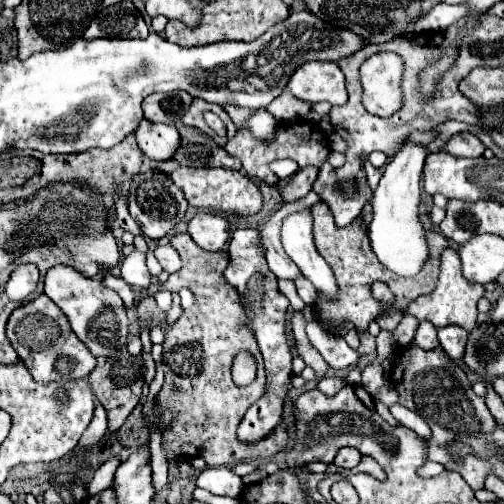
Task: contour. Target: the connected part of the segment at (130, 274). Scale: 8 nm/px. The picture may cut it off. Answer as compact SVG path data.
M134 250L130 256L122 262L122 278L134 288L134 290L146 290L150 286L150 272L146 268L146 256L138 250Z

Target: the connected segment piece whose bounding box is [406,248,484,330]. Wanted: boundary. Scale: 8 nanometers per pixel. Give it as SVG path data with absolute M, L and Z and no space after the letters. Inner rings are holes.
M446 248L440 256L440 278L438 278L438 284L436 284L434 292L428 294L428 296L420 296L414 302L410 302L406 314L412 314L418 320L430 320L436 328L456 324L456 326L462 326L464 330L472 330L476 326L476 316L478 316L476 302L482 296L484 296L484 288L480 284L468 282L462 276L458 254L452 248Z

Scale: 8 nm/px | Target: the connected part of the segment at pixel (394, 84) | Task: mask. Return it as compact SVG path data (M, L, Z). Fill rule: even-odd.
M394 52L370 56L360 68L362 104L370 114L390 116L402 106L400 78L404 64Z

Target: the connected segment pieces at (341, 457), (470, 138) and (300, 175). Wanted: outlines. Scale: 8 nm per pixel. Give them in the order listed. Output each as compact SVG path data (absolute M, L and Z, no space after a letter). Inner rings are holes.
M340 448L338 454L336 454L336 458L334 458L334 464L340 466L340 468L350 470L350 468L354 468L360 462L360 458L362 456L358 454L356 448Z
M470 132L452 136L452 140L446 146L446 152L454 154L454 156L466 156L466 158L478 158L484 154L484 150L486 150L484 144Z
M314 166L300 168L300 170L296 172L296 176L292 178L292 182L286 184L286 188L284 188L284 192L282 192L282 198L284 198L286 202L294 202L294 200L298 200L298 198L304 198L304 196L312 190L316 178L318 178L318 168L314 168Z

